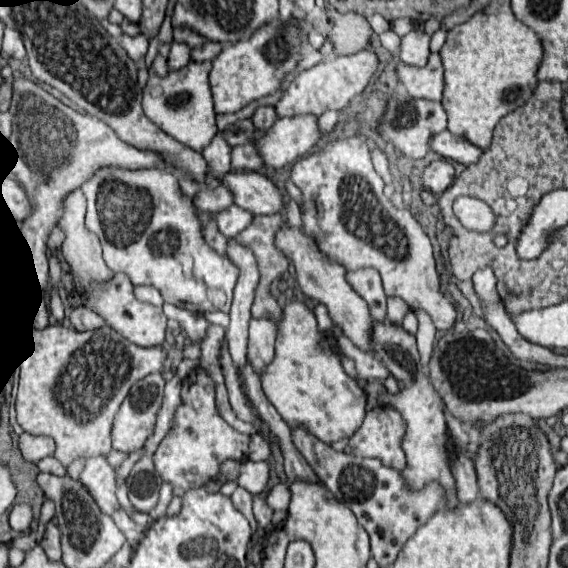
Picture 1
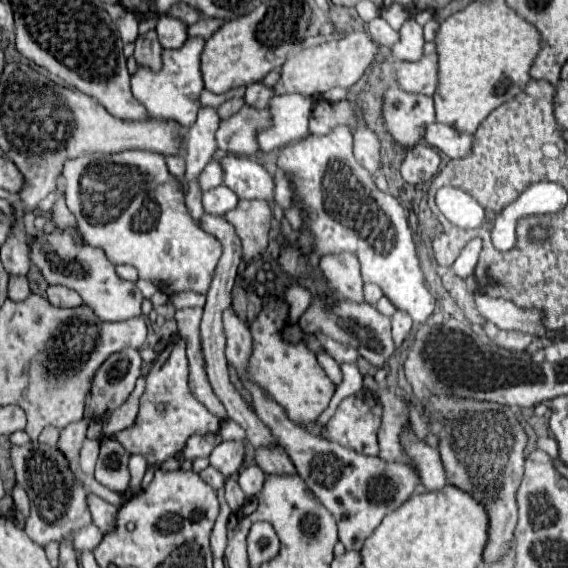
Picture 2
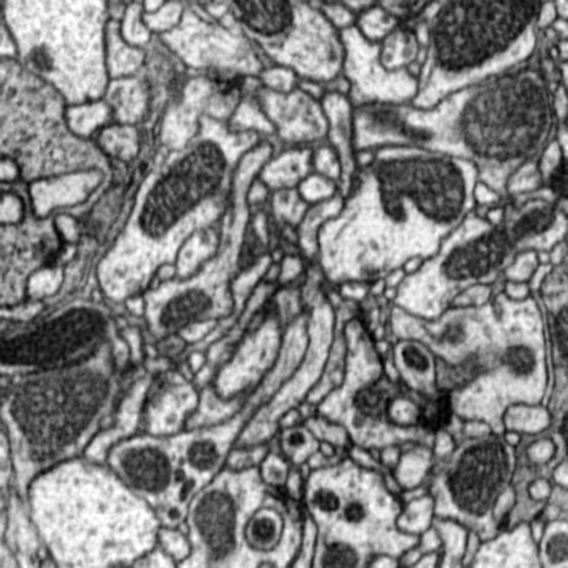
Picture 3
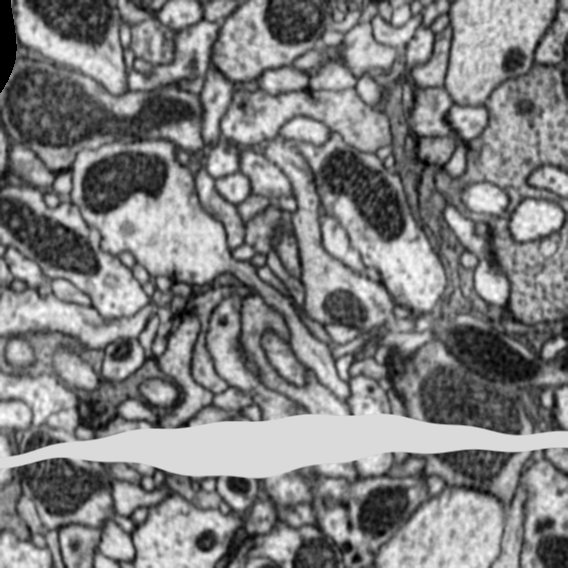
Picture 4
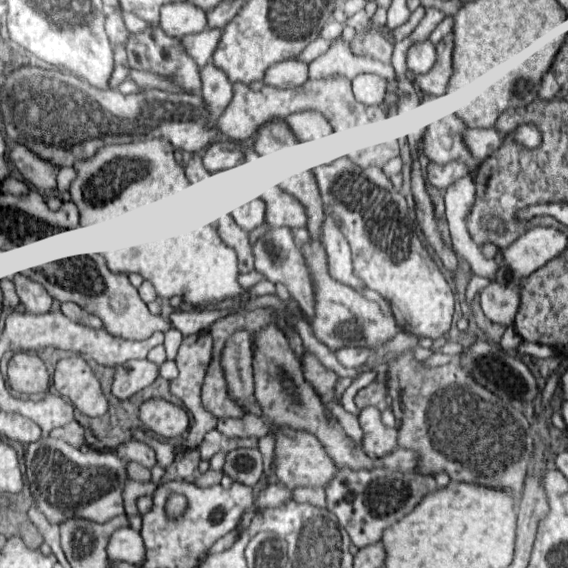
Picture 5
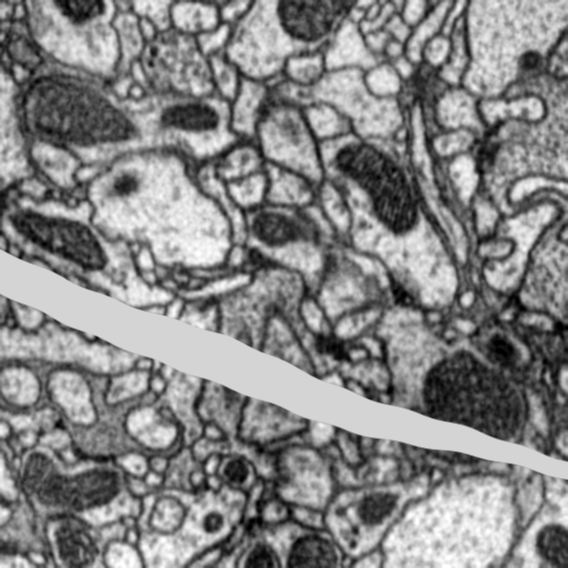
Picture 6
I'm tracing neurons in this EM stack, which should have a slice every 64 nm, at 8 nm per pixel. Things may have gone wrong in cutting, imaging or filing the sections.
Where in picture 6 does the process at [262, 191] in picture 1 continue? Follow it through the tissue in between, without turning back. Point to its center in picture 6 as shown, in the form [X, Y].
[288, 189]

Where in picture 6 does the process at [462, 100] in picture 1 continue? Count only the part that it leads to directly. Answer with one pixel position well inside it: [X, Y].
[512, 22]

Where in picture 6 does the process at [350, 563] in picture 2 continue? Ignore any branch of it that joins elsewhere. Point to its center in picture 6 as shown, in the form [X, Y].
[368, 566]

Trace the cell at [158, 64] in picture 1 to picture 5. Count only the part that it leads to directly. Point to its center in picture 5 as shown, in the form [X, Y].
[153, 52]

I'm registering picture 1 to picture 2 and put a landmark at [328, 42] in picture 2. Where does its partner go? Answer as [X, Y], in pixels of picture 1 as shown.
[340, 57]

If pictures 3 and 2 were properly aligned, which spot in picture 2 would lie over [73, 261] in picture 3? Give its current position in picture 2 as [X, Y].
[466, 284]

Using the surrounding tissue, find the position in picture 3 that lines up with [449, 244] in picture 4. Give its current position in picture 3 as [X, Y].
[90, 236]

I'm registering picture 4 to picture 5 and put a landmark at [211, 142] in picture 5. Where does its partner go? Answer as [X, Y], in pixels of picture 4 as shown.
[218, 144]

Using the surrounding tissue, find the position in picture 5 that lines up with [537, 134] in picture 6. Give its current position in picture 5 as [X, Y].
[535, 163]

